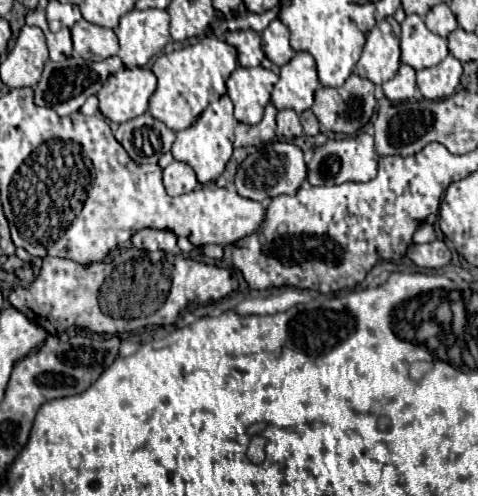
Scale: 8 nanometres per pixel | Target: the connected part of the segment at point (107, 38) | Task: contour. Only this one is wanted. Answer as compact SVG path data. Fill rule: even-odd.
M83 19L71 27L71 39L77 55L87 61L107 59L119 51L117 35L113 29L93 25Z

